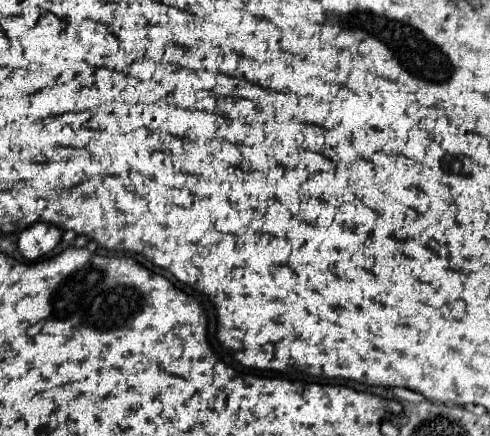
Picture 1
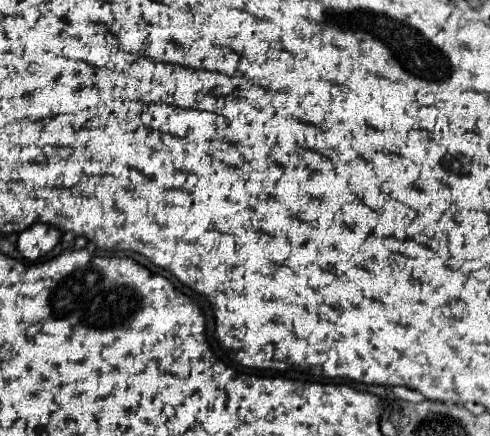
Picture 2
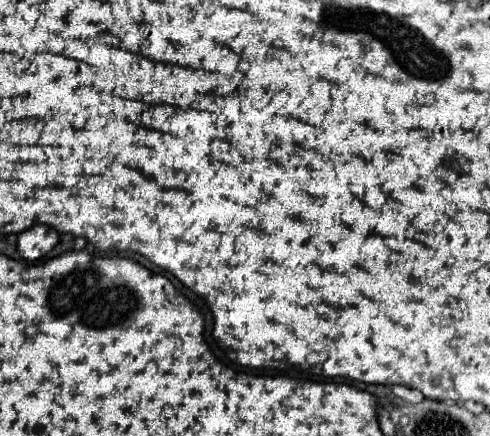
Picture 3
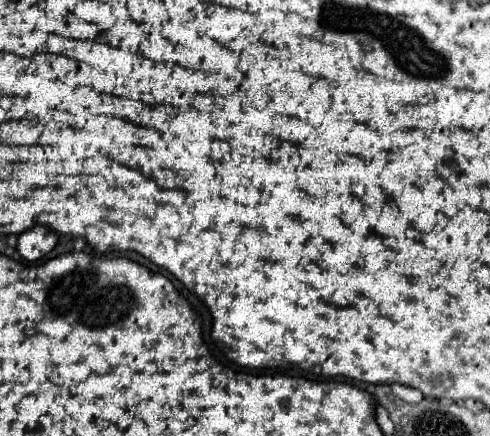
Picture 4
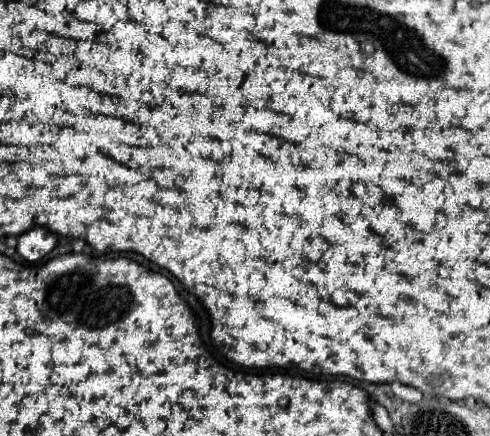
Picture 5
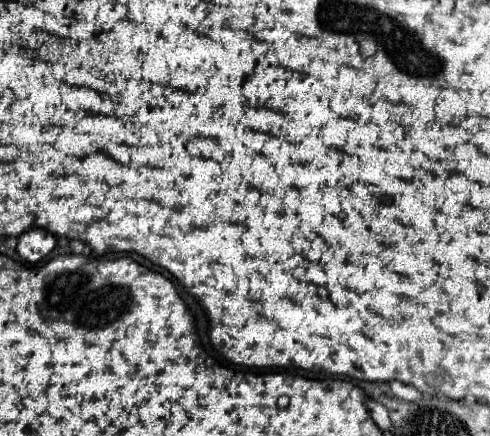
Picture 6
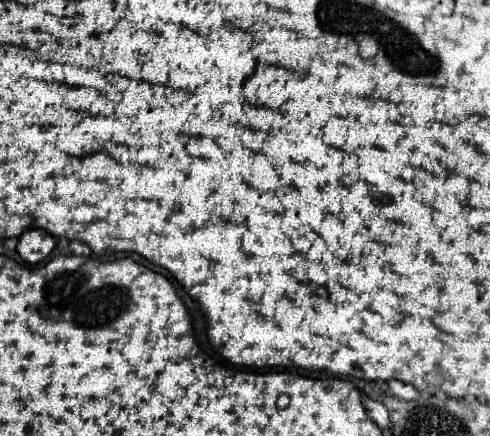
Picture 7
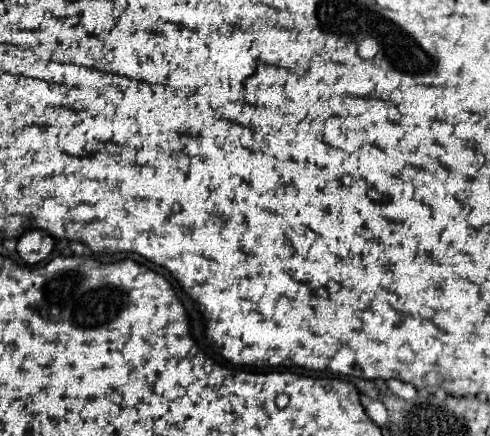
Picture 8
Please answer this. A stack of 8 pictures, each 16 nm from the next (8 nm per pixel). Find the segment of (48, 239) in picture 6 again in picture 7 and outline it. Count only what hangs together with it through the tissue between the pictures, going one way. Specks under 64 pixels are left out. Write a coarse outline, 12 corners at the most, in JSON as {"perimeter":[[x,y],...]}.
{"perimeter":[[42,228],[18,238],[16,252],[28,264],[44,260],[56,238]]}

